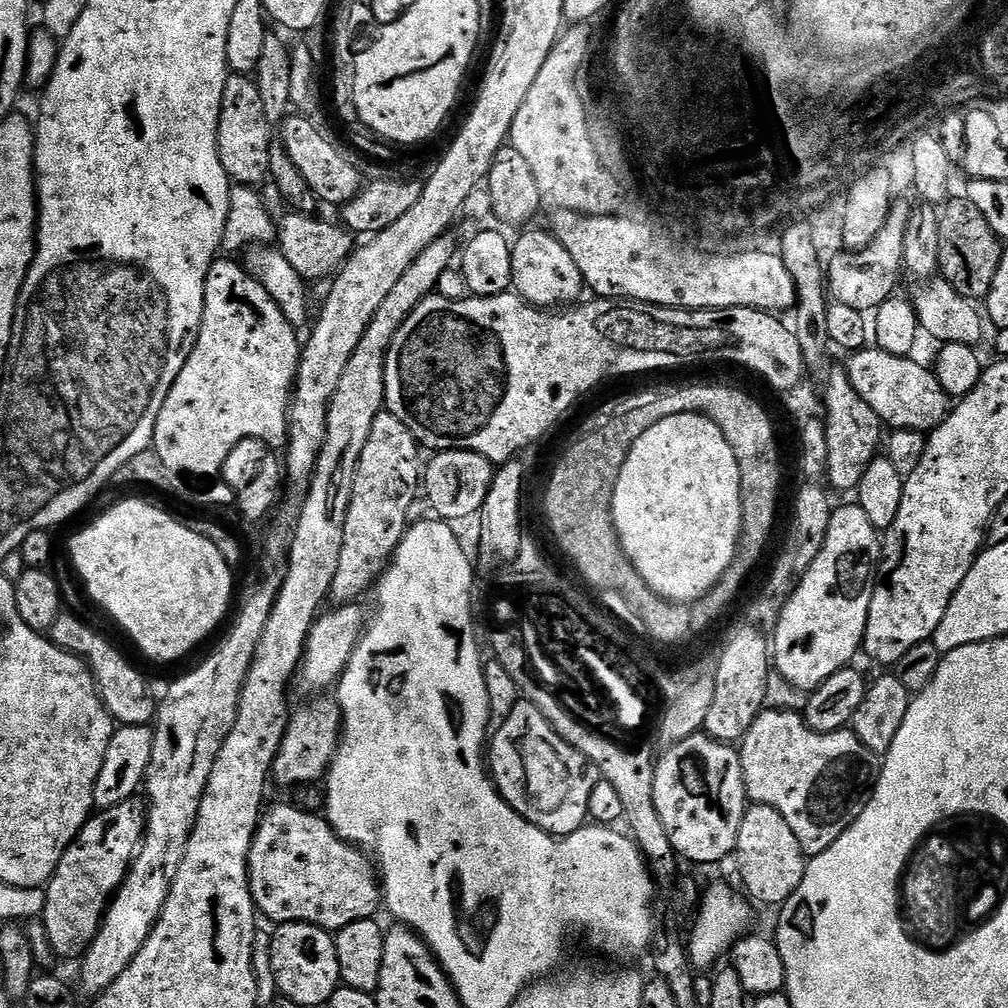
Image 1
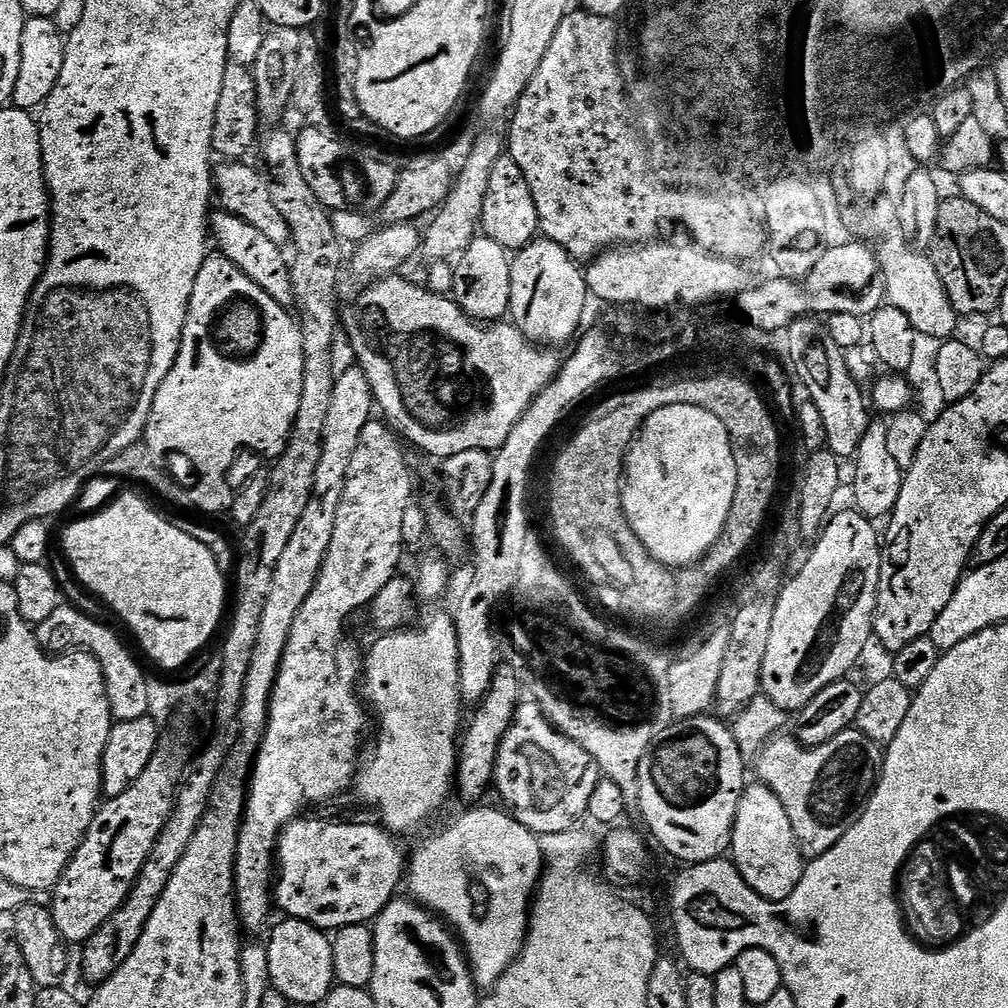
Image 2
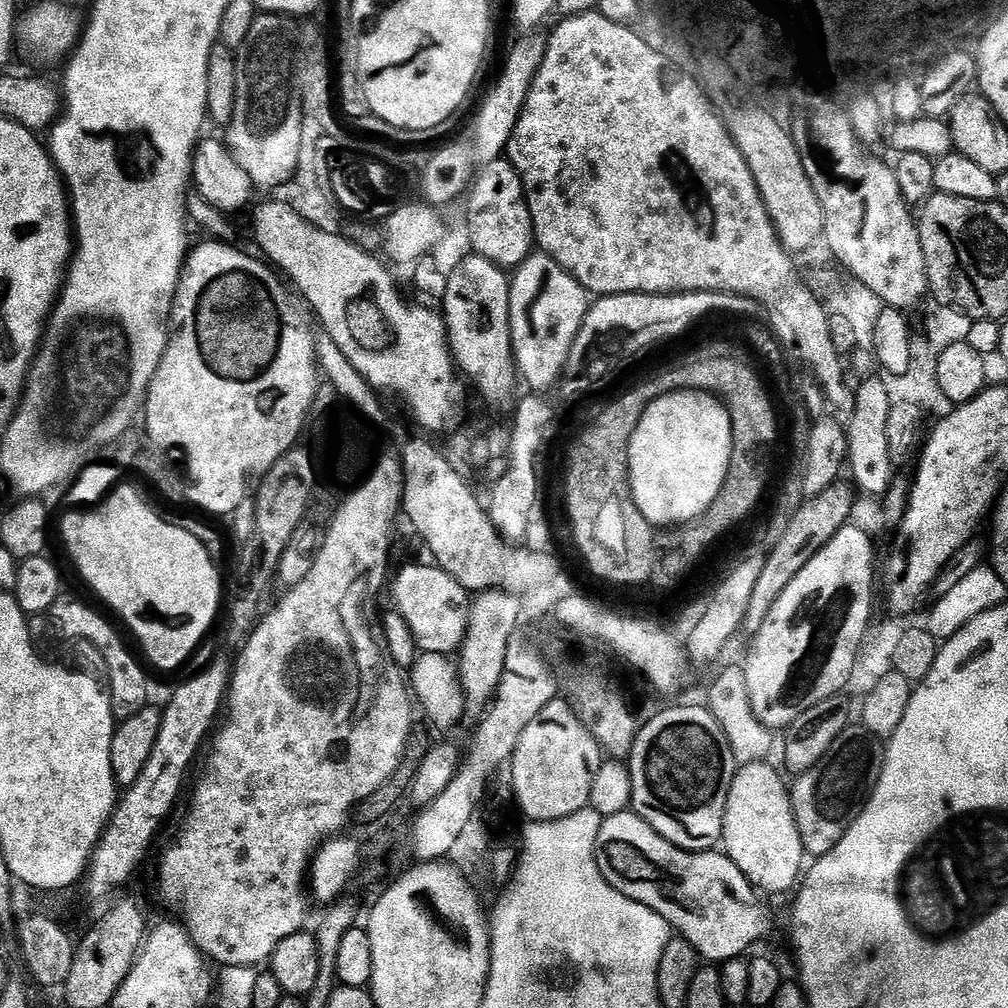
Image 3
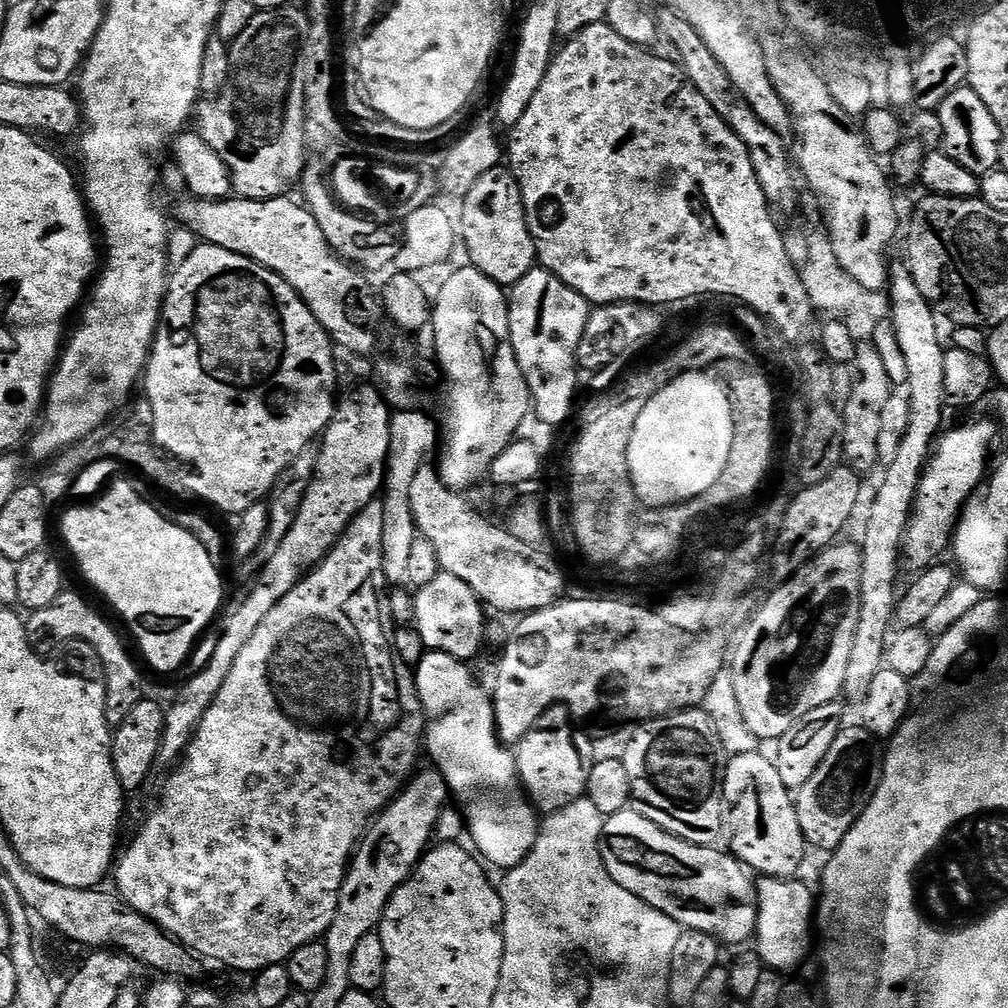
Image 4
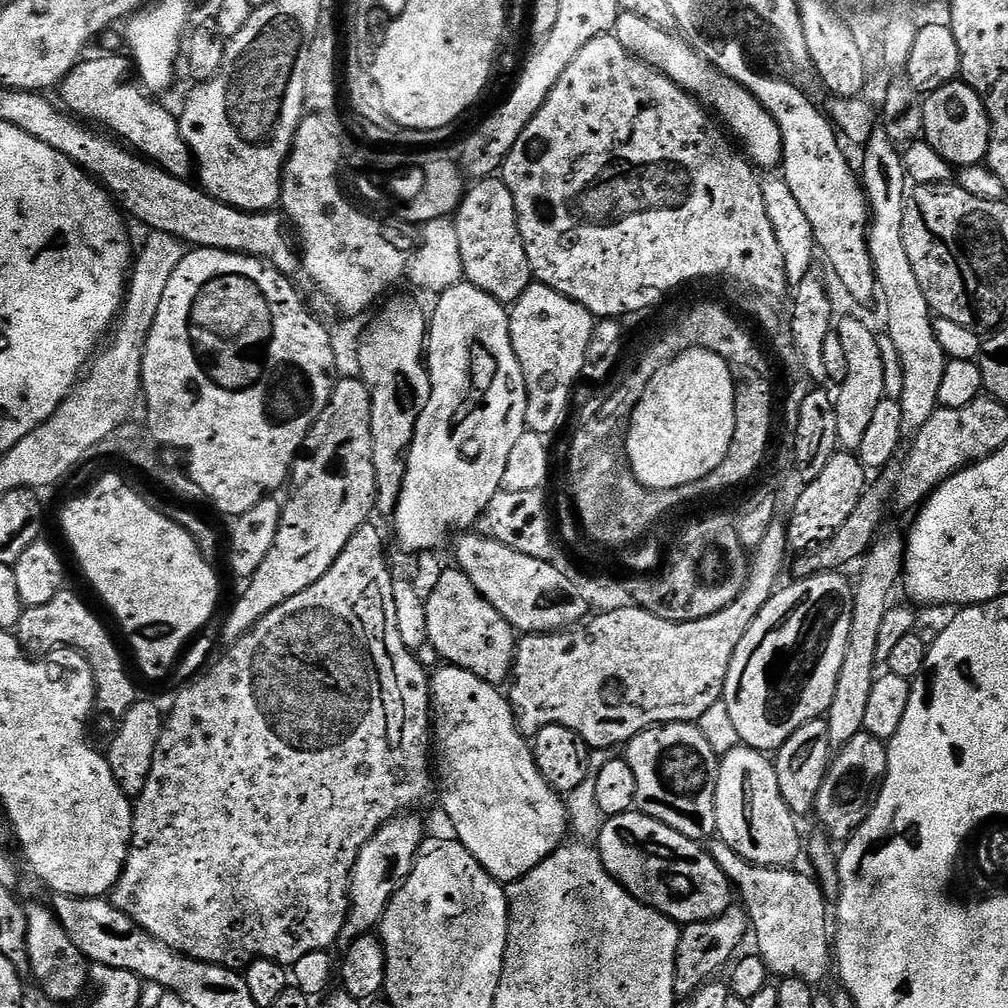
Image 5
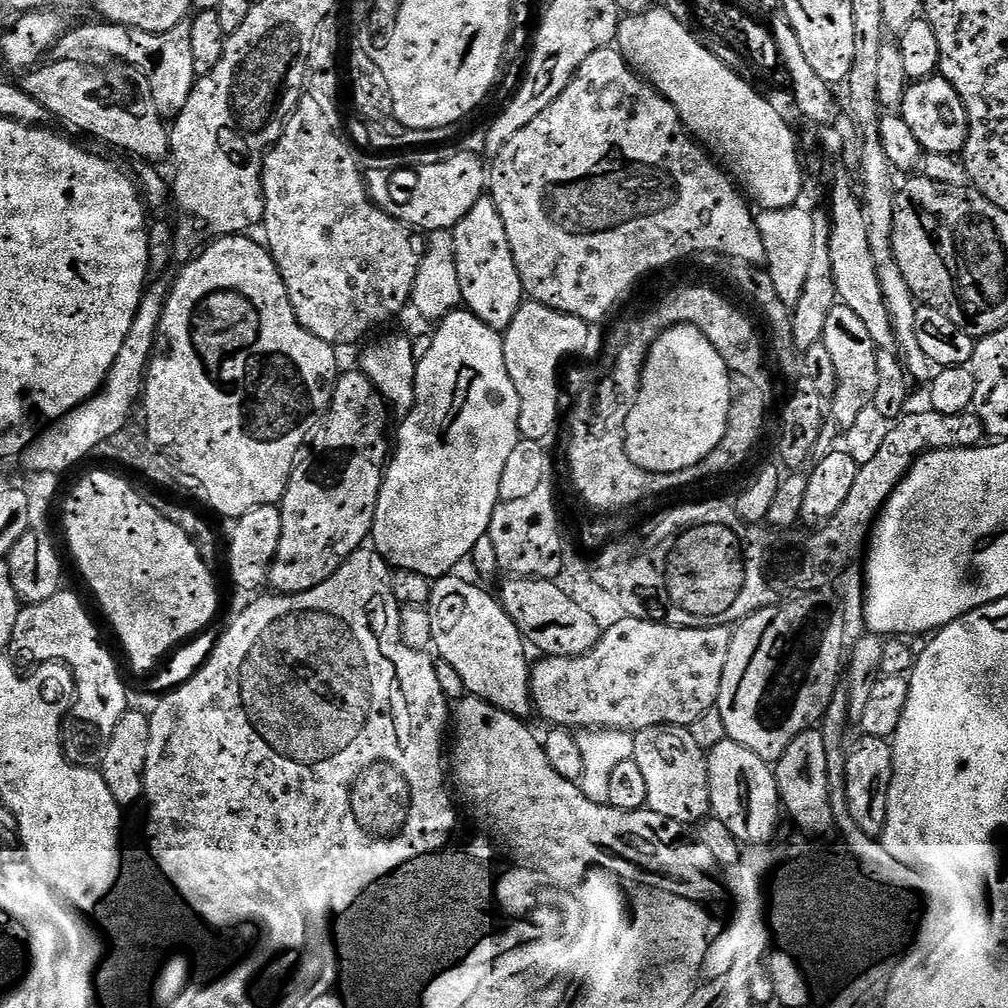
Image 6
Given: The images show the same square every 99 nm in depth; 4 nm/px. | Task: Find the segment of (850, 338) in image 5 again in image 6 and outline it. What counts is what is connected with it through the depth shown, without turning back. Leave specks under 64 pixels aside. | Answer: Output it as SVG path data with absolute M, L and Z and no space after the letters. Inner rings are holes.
M836 303L834 310L826 318L826 330L822 341L826 350L830 353L830 359L834 362L834 370L838 370L838 390L830 398L830 416L841 429L854 426L858 422L858 414L866 410L866 406L872 404L874 393L878 391L878 349L874 338L870 338L870 333L866 331L866 326L858 319L858 314L850 310L850 306Z

